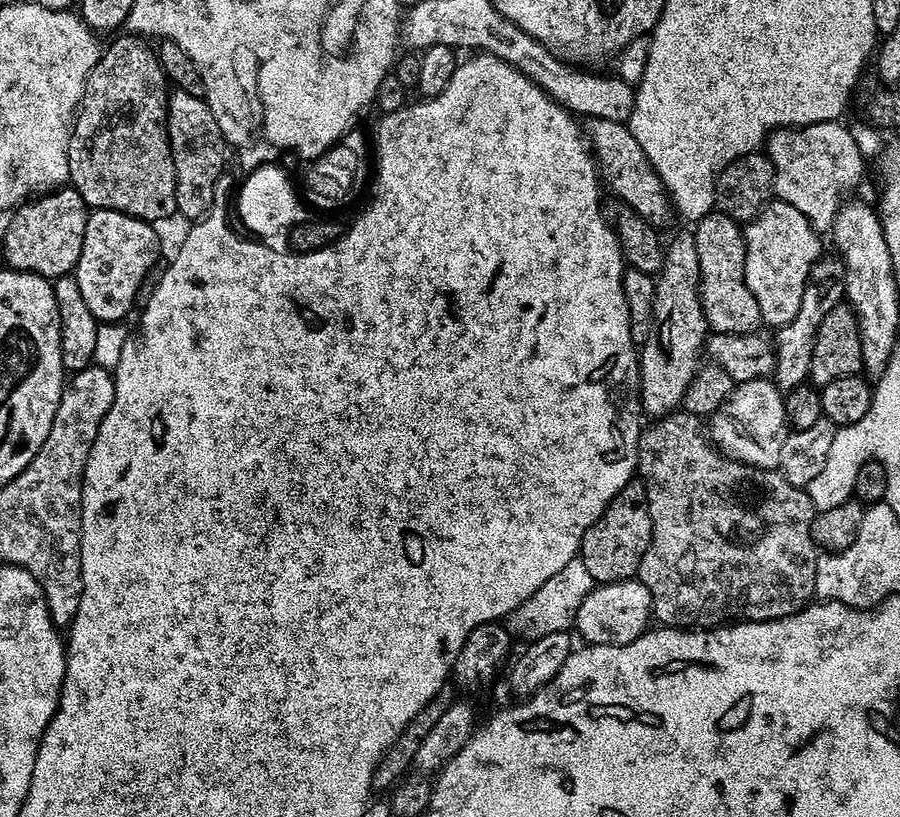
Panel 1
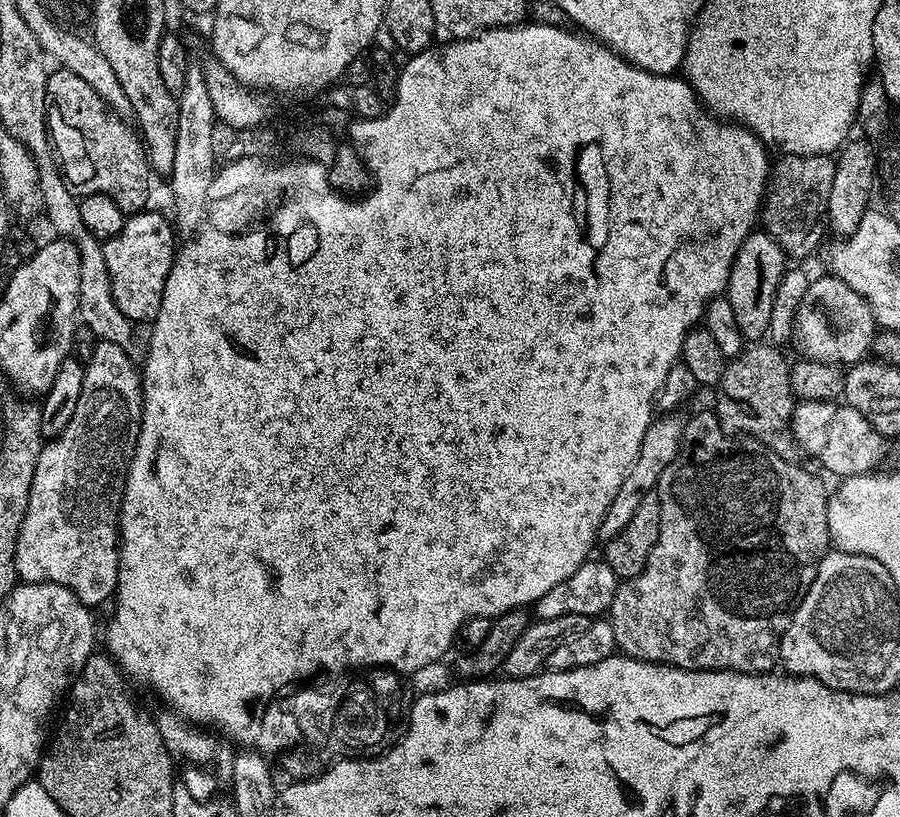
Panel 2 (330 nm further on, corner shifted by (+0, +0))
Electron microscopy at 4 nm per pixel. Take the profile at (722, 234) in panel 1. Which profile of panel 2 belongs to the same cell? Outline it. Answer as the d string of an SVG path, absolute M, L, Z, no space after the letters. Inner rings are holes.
M753 230L742 242L728 275L726 295L734 309L740 335L748 342L760 342L768 335L770 310L786 271L786 257L779 242L763 230ZM785 263L785 264L784 264Z

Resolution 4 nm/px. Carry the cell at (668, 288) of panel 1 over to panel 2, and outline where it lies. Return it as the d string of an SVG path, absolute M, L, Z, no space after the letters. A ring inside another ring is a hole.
M660 414L657 420L656 417L649 419L646 434L640 436L640 449L632 461L631 469L625 471L624 481L616 486L614 498L609 500L606 514L600 518L598 536L601 541L607 542L610 538L614 538L614 534L618 534L618 530L622 530L630 522L631 515L638 510L638 502L642 502L642 498L646 498L646 494L655 489L662 470L666 470L666 466L674 462L684 437L685 422L683 415L676 415L680 414Z

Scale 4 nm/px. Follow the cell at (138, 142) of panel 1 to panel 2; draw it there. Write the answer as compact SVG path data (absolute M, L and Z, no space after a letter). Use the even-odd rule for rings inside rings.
M57 67L48 74L48 95L50 103L46 108L48 135L52 141L54 155L60 165L60 172L72 195L77 198L86 196L108 196L125 214L143 212L148 204L148 176L150 165L148 154L141 137L135 131L128 129L127 119L121 118L109 107L78 74Z

